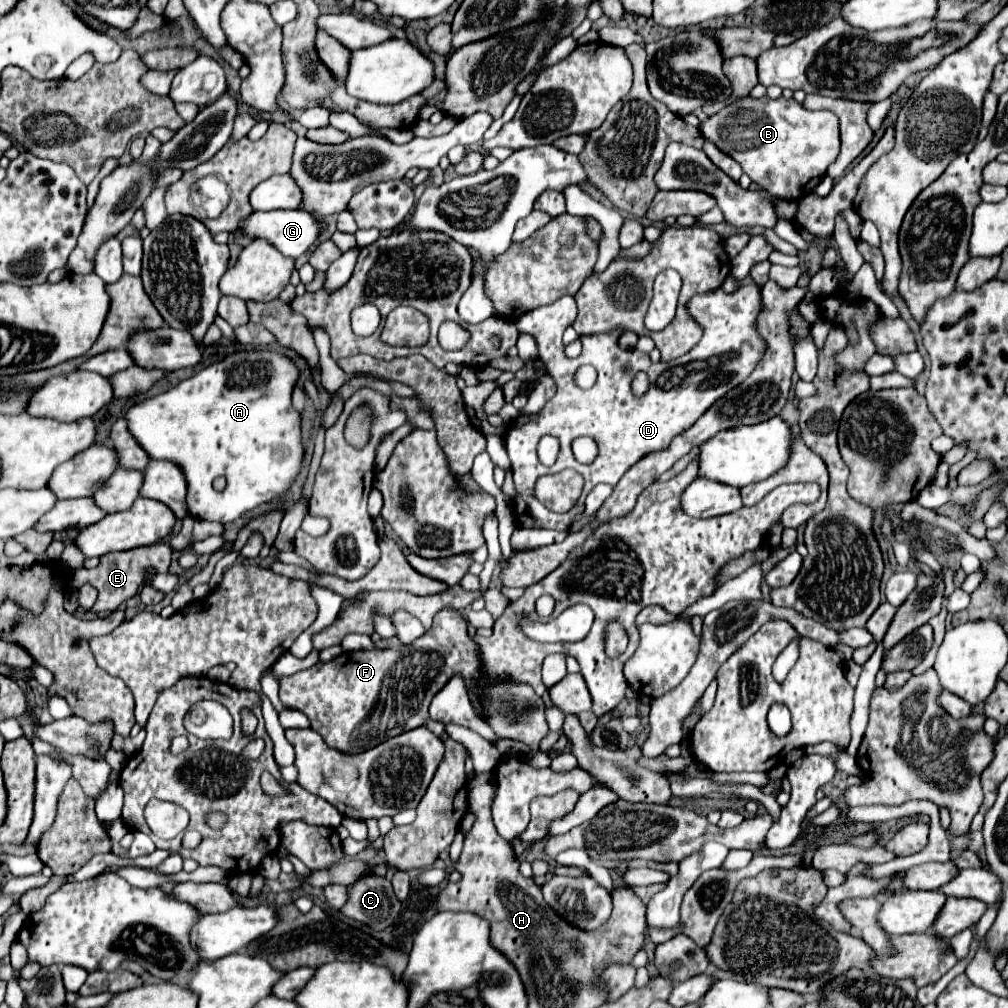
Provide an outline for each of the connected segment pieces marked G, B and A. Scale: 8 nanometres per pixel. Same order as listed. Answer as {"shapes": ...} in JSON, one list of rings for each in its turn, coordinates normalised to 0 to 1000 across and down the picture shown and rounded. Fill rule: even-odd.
{"shapes":[[[[277,207],[277,209],[253,209],[249,211],[249,215],[239,223],[239,229],[241,233],[247,233],[251,237],[257,237],[257,235],[263,235],[265,239],[269,239],[269,243],[273,243],[281,253],[285,255],[297,255],[301,253],[313,239],[314,235],[324,227],[324,223],[311,215],[309,211],[305,209],[299,209],[299,207]]],[[[737,98],[731,102],[721,104],[711,114],[695,124],[697,136],[705,138],[717,152],[727,156],[731,162],[739,166],[739,172],[751,182],[755,188],[763,189],[767,195],[773,197],[793,197],[801,191],[807,191],[811,182],[818,176],[820,166],[832,154],[832,118],[824,110],[803,110],[793,104],[789,98]]],[[[241,346],[199,366],[176,384],[132,402],[124,416],[128,418],[130,430],[134,430],[134,436],[142,445],[146,445],[150,455],[166,455],[182,465],[188,483],[186,501],[189,511],[223,521],[261,499],[283,493],[287,483],[293,479],[303,451],[299,412],[289,402],[289,388],[297,374],[299,368],[285,352],[271,346]],[[213,473],[225,475],[223,487],[215,489],[209,483]]]]}

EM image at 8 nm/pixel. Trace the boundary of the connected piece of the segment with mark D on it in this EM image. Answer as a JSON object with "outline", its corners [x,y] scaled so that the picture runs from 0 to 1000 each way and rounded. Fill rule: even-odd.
{"outline":[[[743,283],[743,285],[735,285],[731,287],[727,293],[719,293],[717,287],[711,287],[709,291],[703,293],[693,293],[689,297],[684,299],[684,309],[689,314],[689,318],[693,318],[697,322],[697,334],[693,338],[693,342],[689,342],[684,350],[680,350],[678,354],[674,354],[672,358],[664,358],[664,360],[646,360],[642,350],[634,350],[632,346],[620,348],[612,342],[612,336],[616,334],[616,326],[608,326],[606,330],[594,330],[594,332],[586,332],[582,336],[578,336],[578,348],[572,356],[563,356],[559,350],[559,340],[557,340],[557,332],[561,328],[563,322],[568,320],[570,316],[570,297],[568,295],[557,295],[551,301],[543,303],[543,305],[533,305],[529,309],[519,311],[511,322],[515,328],[527,330],[533,340],[535,340],[535,356],[543,362],[545,372],[549,372],[549,376],[553,378],[553,392],[551,396],[547,396],[533,412],[527,414],[515,414],[513,420],[507,420],[499,432],[501,438],[501,445],[503,451],[507,455],[507,463],[509,463],[509,471],[511,471],[511,485],[513,485],[513,495],[509,497],[509,507],[515,515],[515,519],[519,523],[545,523],[545,525],[553,525],[553,527],[563,527],[568,515],[568,509],[576,509],[578,507],[578,499],[580,493],[584,491],[584,487],[594,481],[594,479],[602,479],[602,481],[610,481],[618,469],[624,467],[624,463],[628,463],[634,455],[638,455],[644,449],[652,449],[664,443],[664,439],[678,432],[713,394],[717,394],[721,388],[729,386],[733,380],[737,380],[747,366],[751,364],[751,360],[757,356],[759,348],[761,348],[761,338],[753,332],[751,328],[751,316],[757,311],[757,299],[753,295],[753,287],[751,283]],[[576,362],[588,362],[592,366],[592,378],[586,386],[576,386],[570,380],[570,370]],[[632,368],[640,368],[644,372],[644,388],[638,394],[630,394],[626,390],[626,376]],[[539,432],[551,432],[557,438],[557,447],[553,453],[553,459],[549,463],[539,463],[533,455],[533,439]],[[582,432],[582,434],[592,434],[592,443],[594,443],[594,451],[586,461],[576,461],[570,457],[568,449],[566,449],[566,438]],[[559,465],[568,465],[574,471],[578,471],[580,481],[578,481],[578,489],[574,493],[574,497],[570,499],[570,503],[566,507],[563,507],[561,511],[557,509],[549,509],[545,507],[541,501],[537,501],[529,489],[531,483],[531,475],[535,471],[547,471],[547,469],[555,469]],[[521,511],[525,511],[527,515],[521,517]]]}

